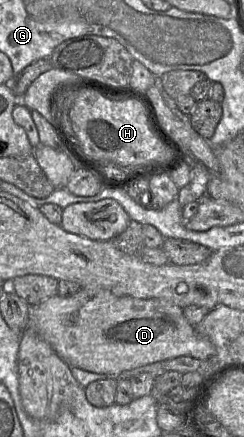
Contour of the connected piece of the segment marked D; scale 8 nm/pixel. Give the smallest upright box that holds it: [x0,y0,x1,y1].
[27,287,215,377]

